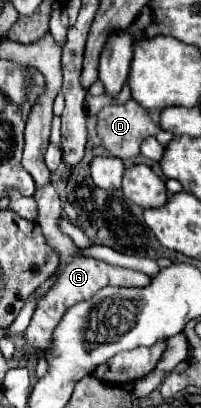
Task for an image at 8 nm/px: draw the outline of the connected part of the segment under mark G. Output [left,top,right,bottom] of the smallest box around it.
[24,186,152,348]

